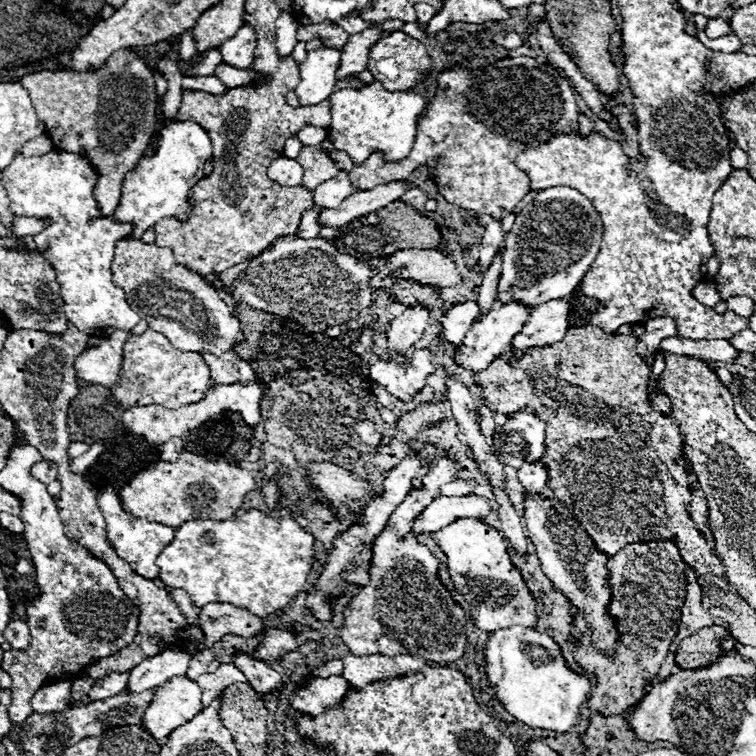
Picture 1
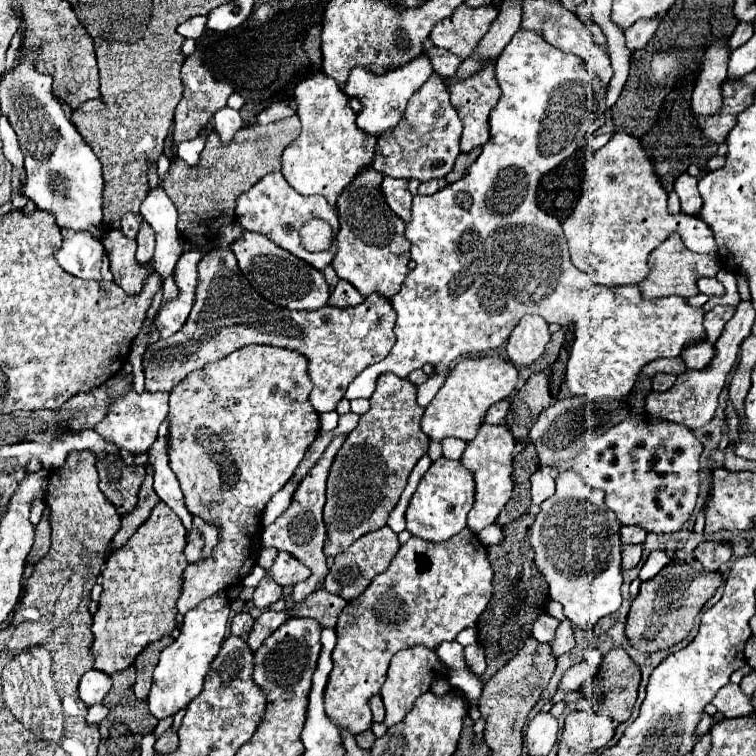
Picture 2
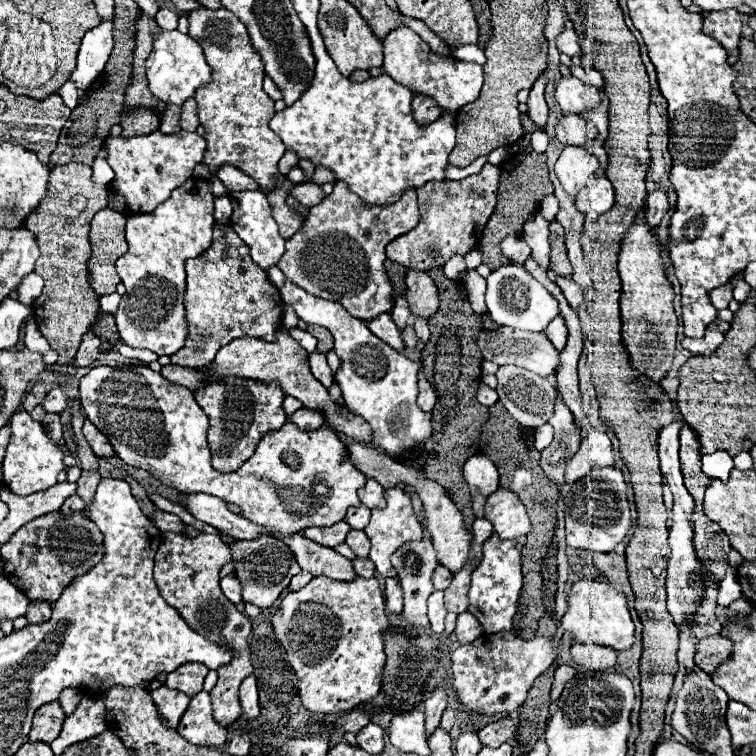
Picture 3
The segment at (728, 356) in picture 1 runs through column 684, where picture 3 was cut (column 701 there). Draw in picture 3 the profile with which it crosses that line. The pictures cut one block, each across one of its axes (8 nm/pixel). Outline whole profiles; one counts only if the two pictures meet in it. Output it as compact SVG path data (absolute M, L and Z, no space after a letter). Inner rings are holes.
M706 332L704 338L694 340L694 338L684 338L682 346L686 350L690 350L694 356L710 356L718 350L718 346L722 344L724 334L722 332Z

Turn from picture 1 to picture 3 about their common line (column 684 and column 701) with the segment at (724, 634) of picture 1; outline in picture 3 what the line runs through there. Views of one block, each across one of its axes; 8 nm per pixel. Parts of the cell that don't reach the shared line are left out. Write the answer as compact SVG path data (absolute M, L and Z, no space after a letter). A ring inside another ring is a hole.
M708 636L702 638L696 644L696 654L694 662L700 666L704 672L714 672L718 664L722 664L732 652L732 642L722 636Z

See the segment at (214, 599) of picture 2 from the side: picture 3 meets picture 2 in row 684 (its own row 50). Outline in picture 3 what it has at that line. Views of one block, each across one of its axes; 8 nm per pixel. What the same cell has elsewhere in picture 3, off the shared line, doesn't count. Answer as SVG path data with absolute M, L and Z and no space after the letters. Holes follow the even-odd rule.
M156 24L154 48L146 60L146 78L148 78L150 92L158 100L162 100L166 104L182 106L184 100L192 98L202 84L210 82L212 72L210 72L210 66L206 64L202 46L196 40L192 40L188 34L182 34L178 30L162 30Z

